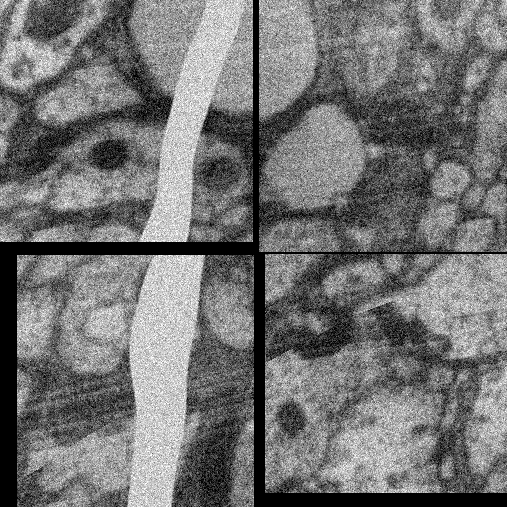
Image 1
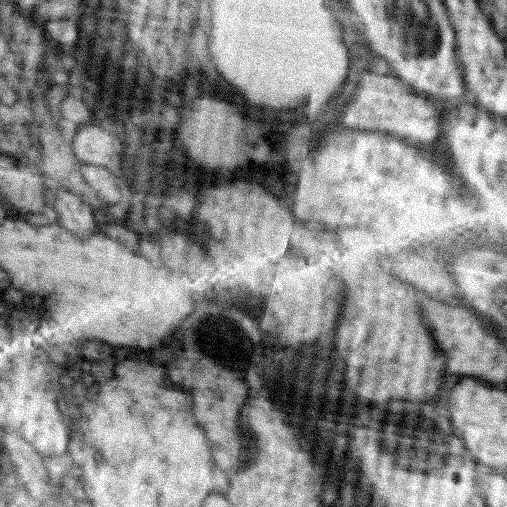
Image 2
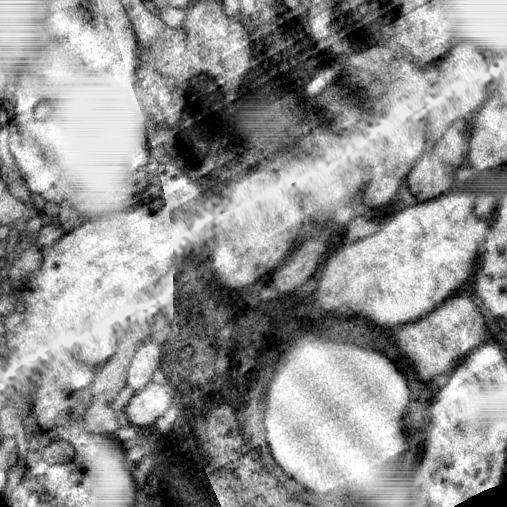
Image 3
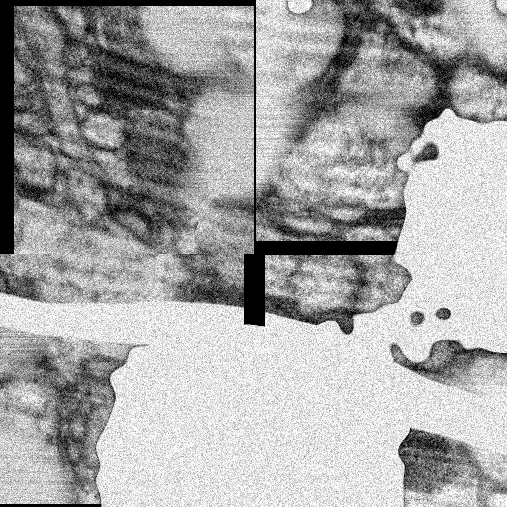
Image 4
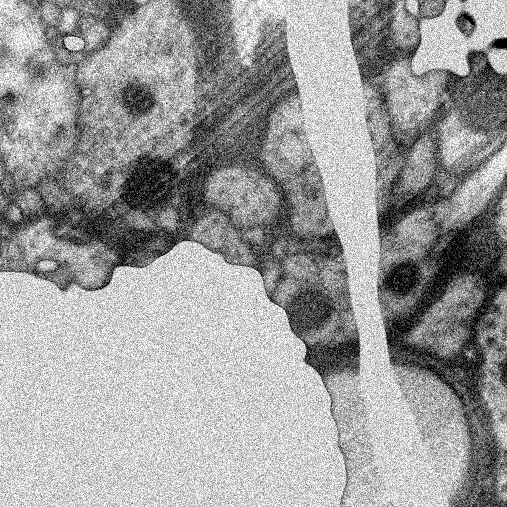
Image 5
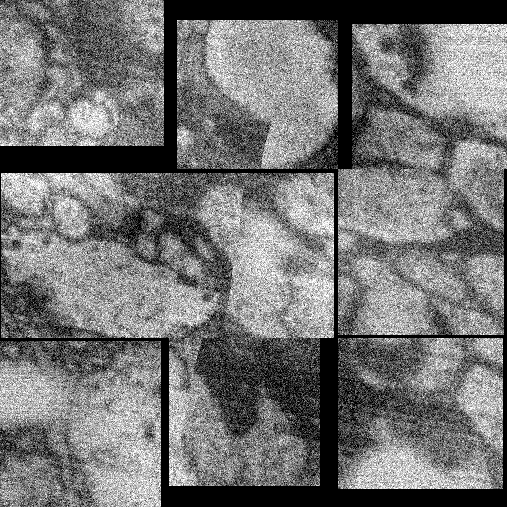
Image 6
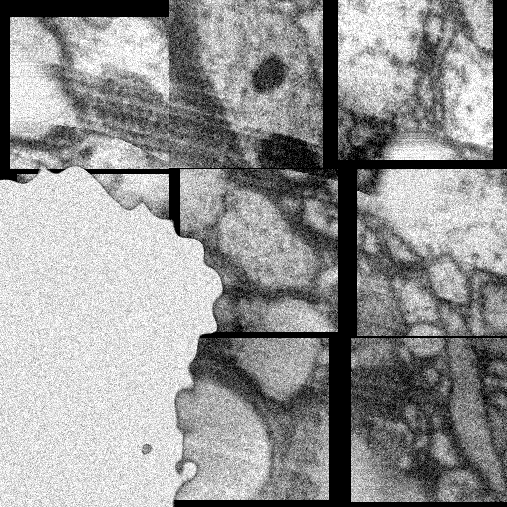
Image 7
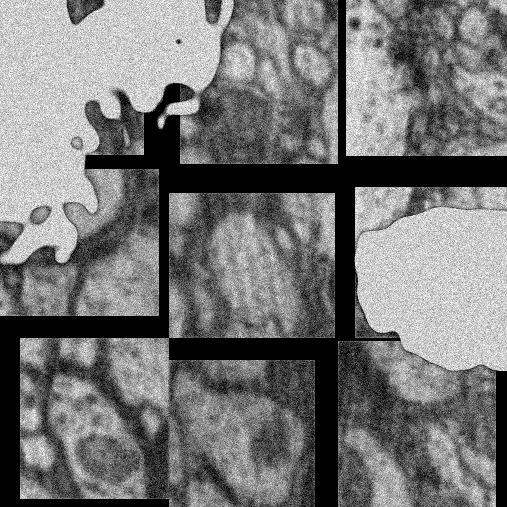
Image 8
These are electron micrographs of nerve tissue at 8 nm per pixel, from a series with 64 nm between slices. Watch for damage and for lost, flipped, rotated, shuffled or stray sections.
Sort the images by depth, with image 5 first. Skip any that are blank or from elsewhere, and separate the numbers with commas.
5, 1, 7, 4, 2, 8, 6, 3

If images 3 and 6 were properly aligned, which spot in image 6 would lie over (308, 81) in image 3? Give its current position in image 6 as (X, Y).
(361, 385)

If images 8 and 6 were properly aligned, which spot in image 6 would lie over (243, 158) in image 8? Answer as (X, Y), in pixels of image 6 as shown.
(176, 183)

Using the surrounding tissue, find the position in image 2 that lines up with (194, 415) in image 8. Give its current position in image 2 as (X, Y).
(385, 287)

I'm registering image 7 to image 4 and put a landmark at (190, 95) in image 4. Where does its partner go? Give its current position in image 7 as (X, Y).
(303, 382)

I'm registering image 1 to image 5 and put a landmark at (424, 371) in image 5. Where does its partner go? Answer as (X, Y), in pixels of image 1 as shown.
(142, 64)

